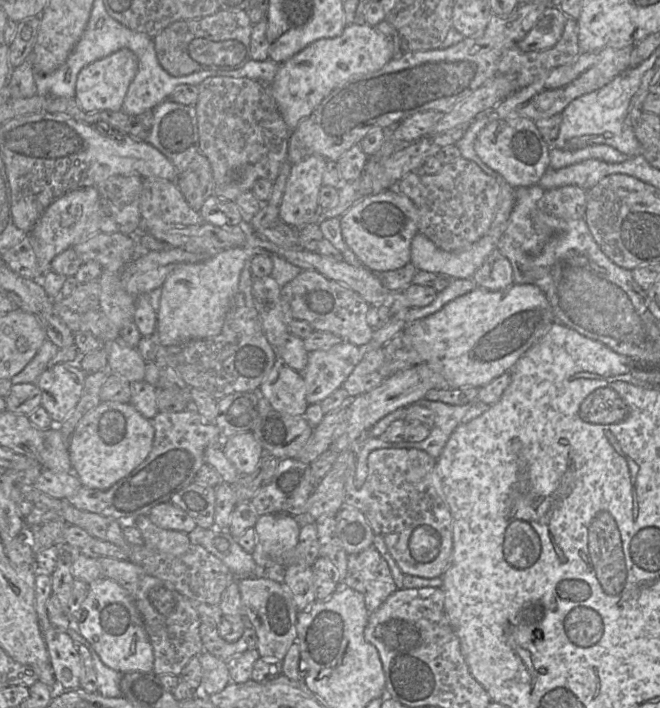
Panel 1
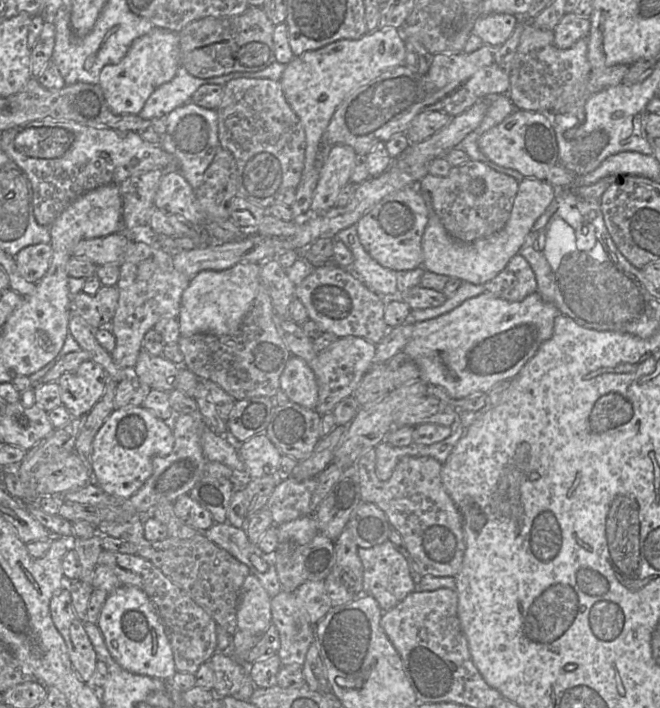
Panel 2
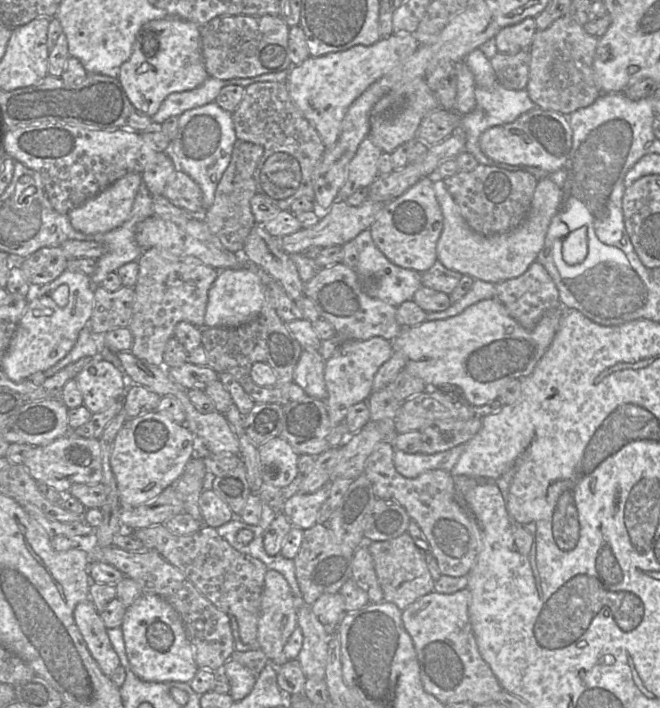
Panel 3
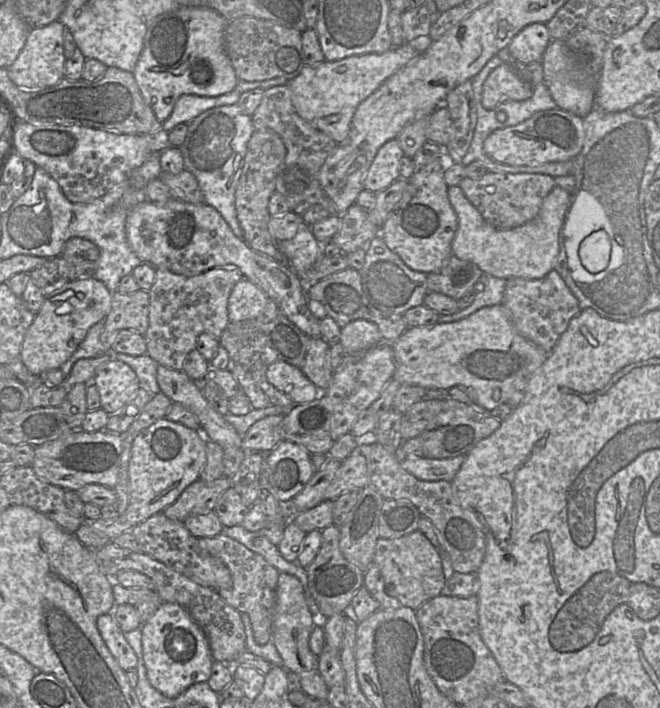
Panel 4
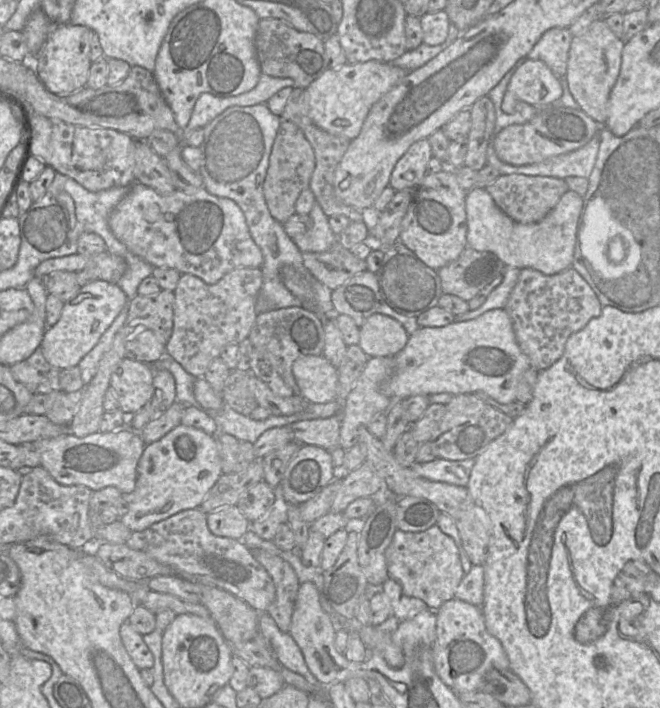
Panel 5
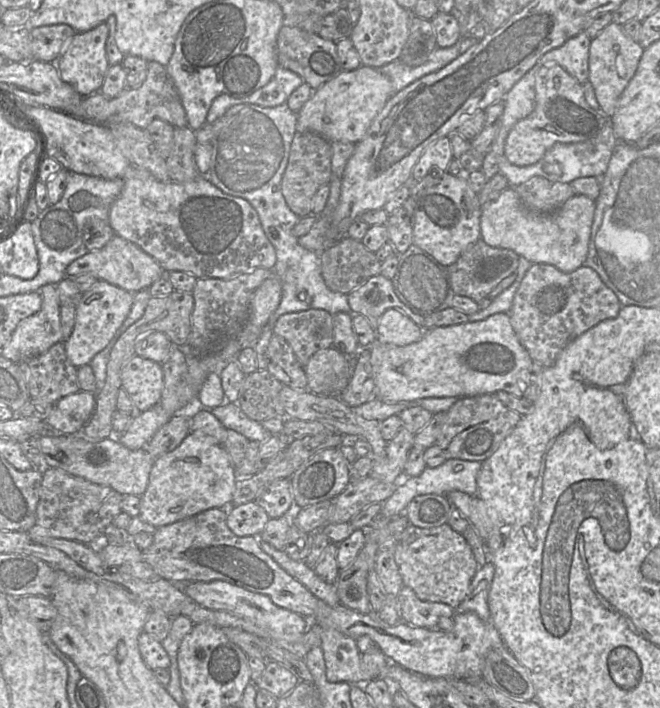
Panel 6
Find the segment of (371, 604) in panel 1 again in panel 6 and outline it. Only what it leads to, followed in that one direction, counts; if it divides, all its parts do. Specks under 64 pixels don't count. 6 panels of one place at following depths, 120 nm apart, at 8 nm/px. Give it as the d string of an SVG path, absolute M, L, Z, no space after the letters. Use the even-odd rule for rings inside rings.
M448 524L433 528L407 526L397 542L394 559L403 584L423 601L439 602L457 608L466 597L478 569L472 548Z

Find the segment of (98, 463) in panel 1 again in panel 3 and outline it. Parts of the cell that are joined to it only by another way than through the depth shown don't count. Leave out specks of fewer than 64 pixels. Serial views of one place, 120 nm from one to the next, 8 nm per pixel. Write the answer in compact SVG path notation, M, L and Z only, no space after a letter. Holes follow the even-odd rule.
M159 412L127 420L108 444L108 463L123 508L136 507L157 497L182 475L188 462L200 452L200 439L187 426Z

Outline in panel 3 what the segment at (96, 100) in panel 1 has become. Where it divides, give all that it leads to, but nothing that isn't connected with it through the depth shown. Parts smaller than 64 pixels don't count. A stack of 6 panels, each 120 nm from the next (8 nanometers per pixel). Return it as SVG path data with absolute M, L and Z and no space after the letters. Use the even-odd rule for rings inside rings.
M170 16L142 26L130 57L121 65L117 76L137 110L152 117L168 95L192 90L210 77L202 57L200 27Z

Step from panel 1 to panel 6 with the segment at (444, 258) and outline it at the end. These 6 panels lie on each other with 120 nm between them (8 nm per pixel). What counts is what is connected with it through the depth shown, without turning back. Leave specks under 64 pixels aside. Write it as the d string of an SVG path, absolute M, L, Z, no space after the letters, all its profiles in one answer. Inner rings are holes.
M508 187L496 200L482 206L480 239L491 247L512 250L519 257L524 257L532 264L549 264L562 272L572 272L582 267L587 258L595 210L596 204L594 200L584 195L574 194L558 210L552 213L532 213L522 206L516 191Z

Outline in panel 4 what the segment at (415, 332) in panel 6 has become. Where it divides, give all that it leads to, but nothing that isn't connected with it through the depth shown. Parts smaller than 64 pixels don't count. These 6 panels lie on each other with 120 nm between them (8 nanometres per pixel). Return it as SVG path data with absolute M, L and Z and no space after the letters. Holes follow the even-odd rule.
M359 319L341 328L339 343L347 353L363 351L381 342L379 328L371 321Z

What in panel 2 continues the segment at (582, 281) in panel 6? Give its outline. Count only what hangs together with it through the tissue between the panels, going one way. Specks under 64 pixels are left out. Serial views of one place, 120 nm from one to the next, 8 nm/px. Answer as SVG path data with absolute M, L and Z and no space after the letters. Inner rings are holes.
M519 254L513 256L507 266L484 287L487 292L509 302L520 302L537 292L535 274L527 260Z

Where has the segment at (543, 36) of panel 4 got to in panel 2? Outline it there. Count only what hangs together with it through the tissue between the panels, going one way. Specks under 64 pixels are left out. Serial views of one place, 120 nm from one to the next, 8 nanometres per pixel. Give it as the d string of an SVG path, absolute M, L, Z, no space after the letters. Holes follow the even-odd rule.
M492 13L485 16L479 17L473 24L471 34L480 37L484 43L489 45L501 45L505 43L505 41L512 35L517 24L520 22L521 18L527 20L527 17L518 17L512 14L500 14L500 13Z

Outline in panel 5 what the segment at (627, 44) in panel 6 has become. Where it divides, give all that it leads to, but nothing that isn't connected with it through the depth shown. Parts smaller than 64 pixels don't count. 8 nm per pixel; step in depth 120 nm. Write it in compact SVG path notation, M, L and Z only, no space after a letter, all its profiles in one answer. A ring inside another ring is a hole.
M603 21L593 23L583 34L573 36L568 54L565 80L578 107L589 117L605 126L608 101L621 69L625 41L618 38Z

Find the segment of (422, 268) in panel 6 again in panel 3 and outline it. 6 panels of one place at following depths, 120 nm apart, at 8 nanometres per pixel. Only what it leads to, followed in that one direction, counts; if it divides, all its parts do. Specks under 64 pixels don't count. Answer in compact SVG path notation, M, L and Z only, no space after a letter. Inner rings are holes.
M369 230L362 231L353 241L359 252L359 261L355 270L362 290L368 296L379 299L393 307L413 299L415 292L422 286L421 273L391 263L373 242Z

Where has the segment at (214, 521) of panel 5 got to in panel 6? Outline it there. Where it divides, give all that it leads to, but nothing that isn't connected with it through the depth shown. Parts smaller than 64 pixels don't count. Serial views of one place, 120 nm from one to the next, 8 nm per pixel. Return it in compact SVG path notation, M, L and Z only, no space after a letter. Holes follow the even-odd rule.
M254 501L229 507L227 525L237 536L259 536L270 517Z

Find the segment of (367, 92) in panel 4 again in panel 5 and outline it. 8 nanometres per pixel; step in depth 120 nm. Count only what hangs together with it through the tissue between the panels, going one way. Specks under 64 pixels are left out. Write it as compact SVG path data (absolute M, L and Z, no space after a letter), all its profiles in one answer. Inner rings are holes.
M376 60L345 63L338 68L328 68L304 89L304 114L322 130L353 140L359 135L372 105L394 87L405 74L406 71L392 63Z

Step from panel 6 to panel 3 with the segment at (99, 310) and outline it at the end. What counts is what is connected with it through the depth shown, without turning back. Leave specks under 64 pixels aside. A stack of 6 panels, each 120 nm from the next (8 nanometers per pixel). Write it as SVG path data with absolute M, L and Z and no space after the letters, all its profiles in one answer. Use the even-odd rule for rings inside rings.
M68 269L52 282L34 287L2 360L1 370L8 378L25 380L49 369L70 352L81 330L88 325L96 287L90 276Z

